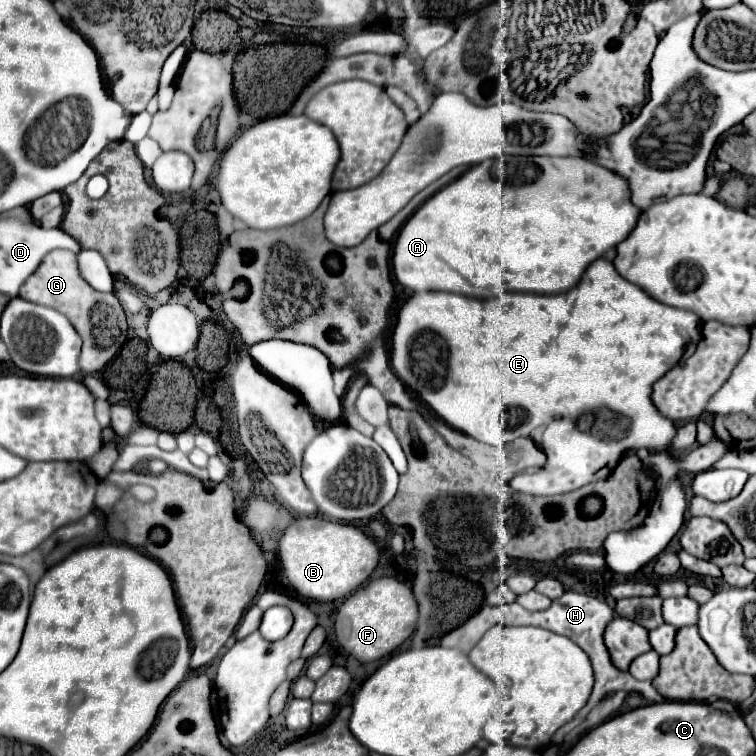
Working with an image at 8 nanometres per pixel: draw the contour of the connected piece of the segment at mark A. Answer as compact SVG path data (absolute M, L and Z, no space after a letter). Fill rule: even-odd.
M501 156L497 160L485 160L483 164L471 166L463 176L441 188L437 194L433 194L429 200L425 200L417 212L405 222L401 228L395 248L393 248L393 272L399 284L413 292L421 290L443 290L443 292L453 292L453 294L463 294L471 298L493 298L501 296L505 292L537 292L537 294L557 294L573 288L587 266L603 256L609 248L617 246L623 242L629 232L635 228L637 218L639 218L639 208L631 204L631 192L629 184L625 178L619 174L597 166L593 162L581 160L581 158L551 158L551 156Z

